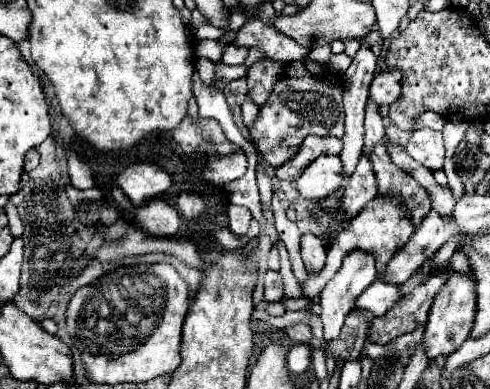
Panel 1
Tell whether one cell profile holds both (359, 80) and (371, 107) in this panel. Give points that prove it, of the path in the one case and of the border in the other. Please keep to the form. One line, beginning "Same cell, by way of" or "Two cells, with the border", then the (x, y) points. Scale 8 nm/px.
Two cells, with the border (364, 153), (363, 140), (365, 135), (365, 108), (367, 100), (369, 98)

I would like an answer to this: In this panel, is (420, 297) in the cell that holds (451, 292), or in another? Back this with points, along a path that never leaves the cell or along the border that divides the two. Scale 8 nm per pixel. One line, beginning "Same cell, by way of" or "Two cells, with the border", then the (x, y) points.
Two cells, with the border (425, 325), (435, 296), (440, 292), (446, 279), (452, 272)

